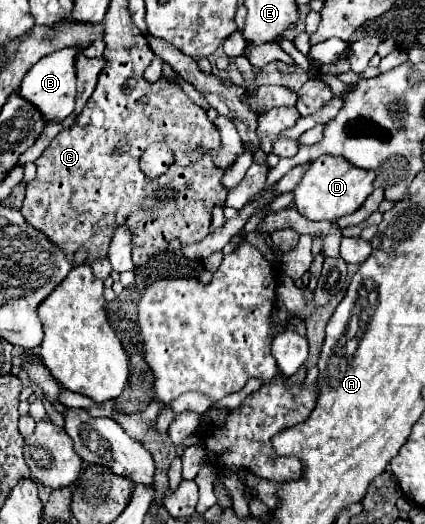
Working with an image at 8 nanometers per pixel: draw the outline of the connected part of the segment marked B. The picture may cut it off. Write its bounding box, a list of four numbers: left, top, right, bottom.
[19,46,81,124]

